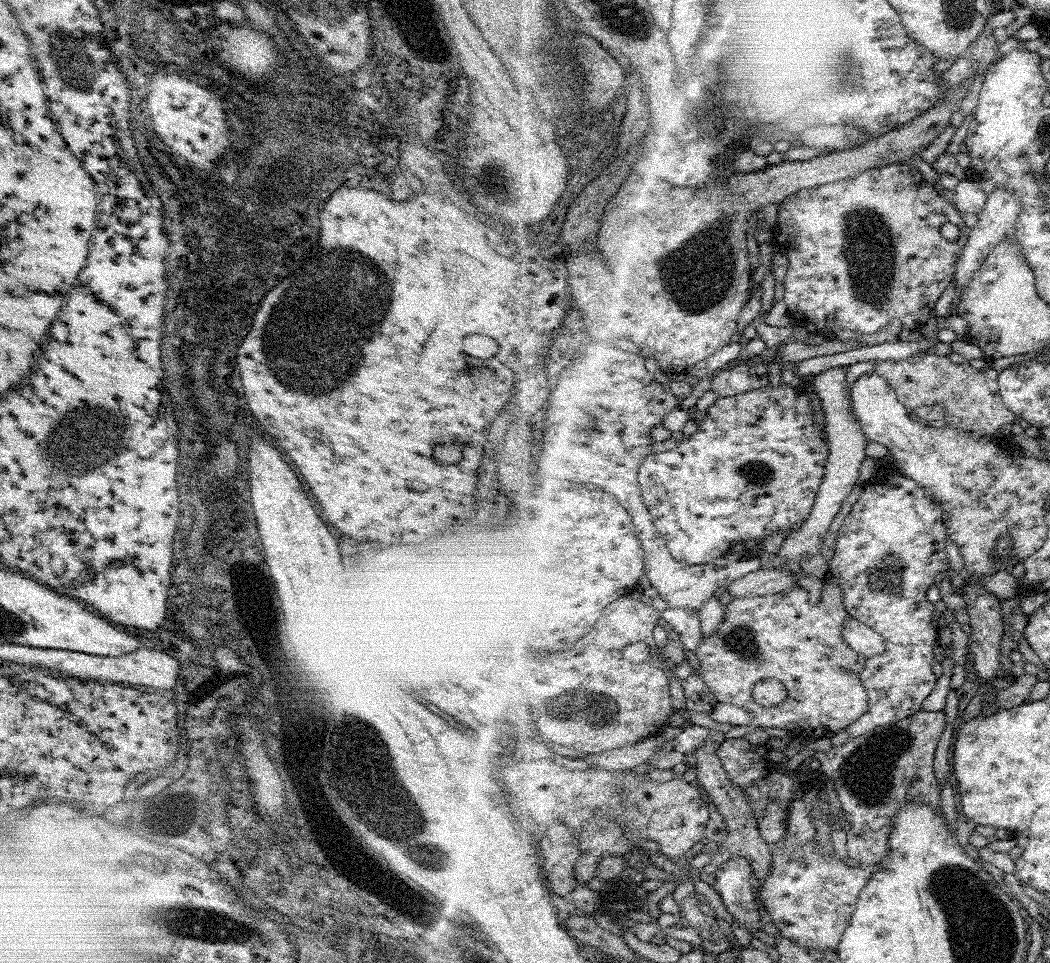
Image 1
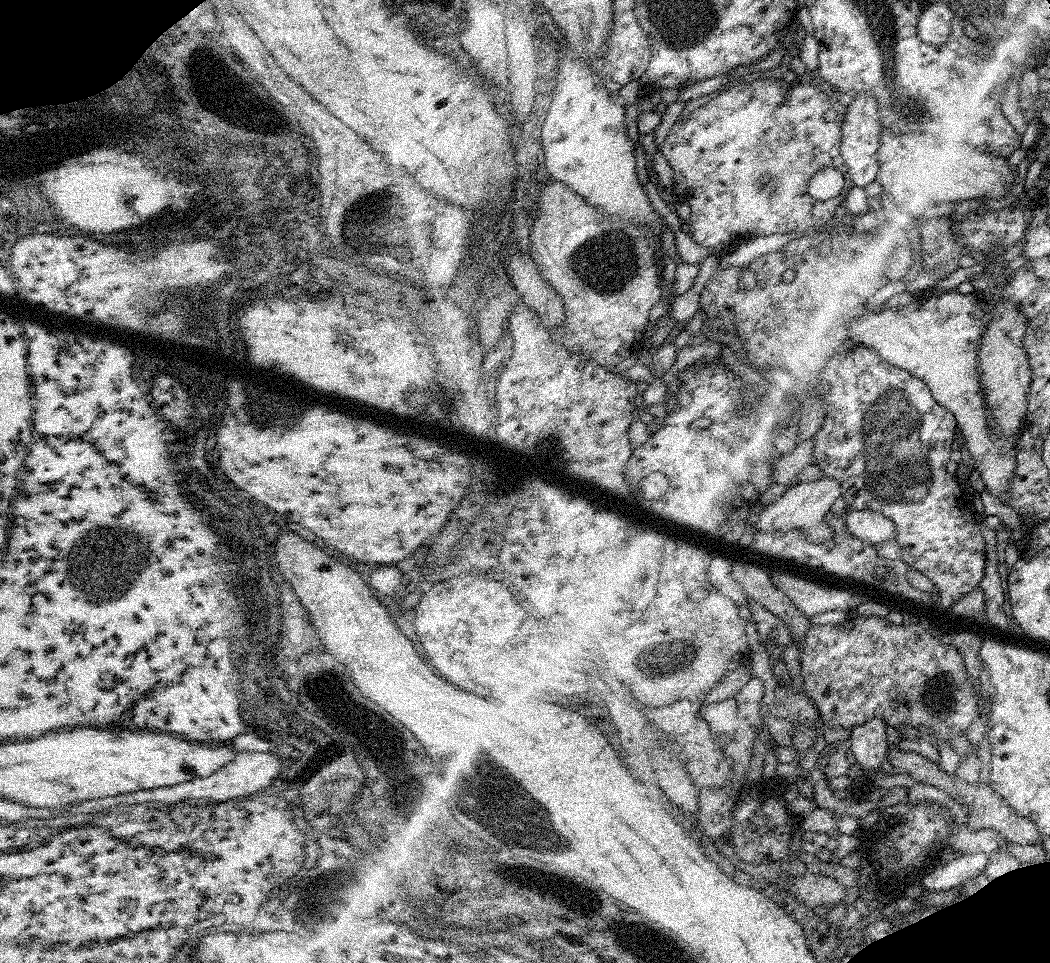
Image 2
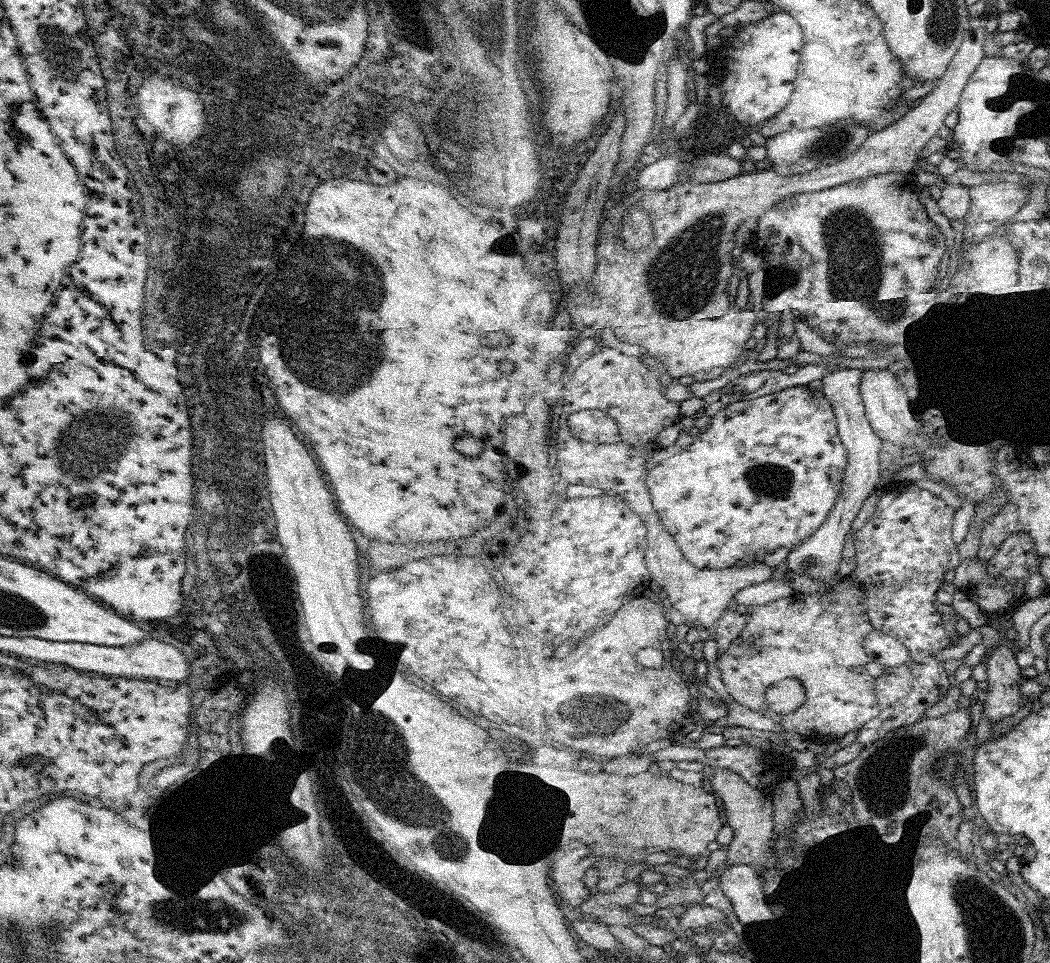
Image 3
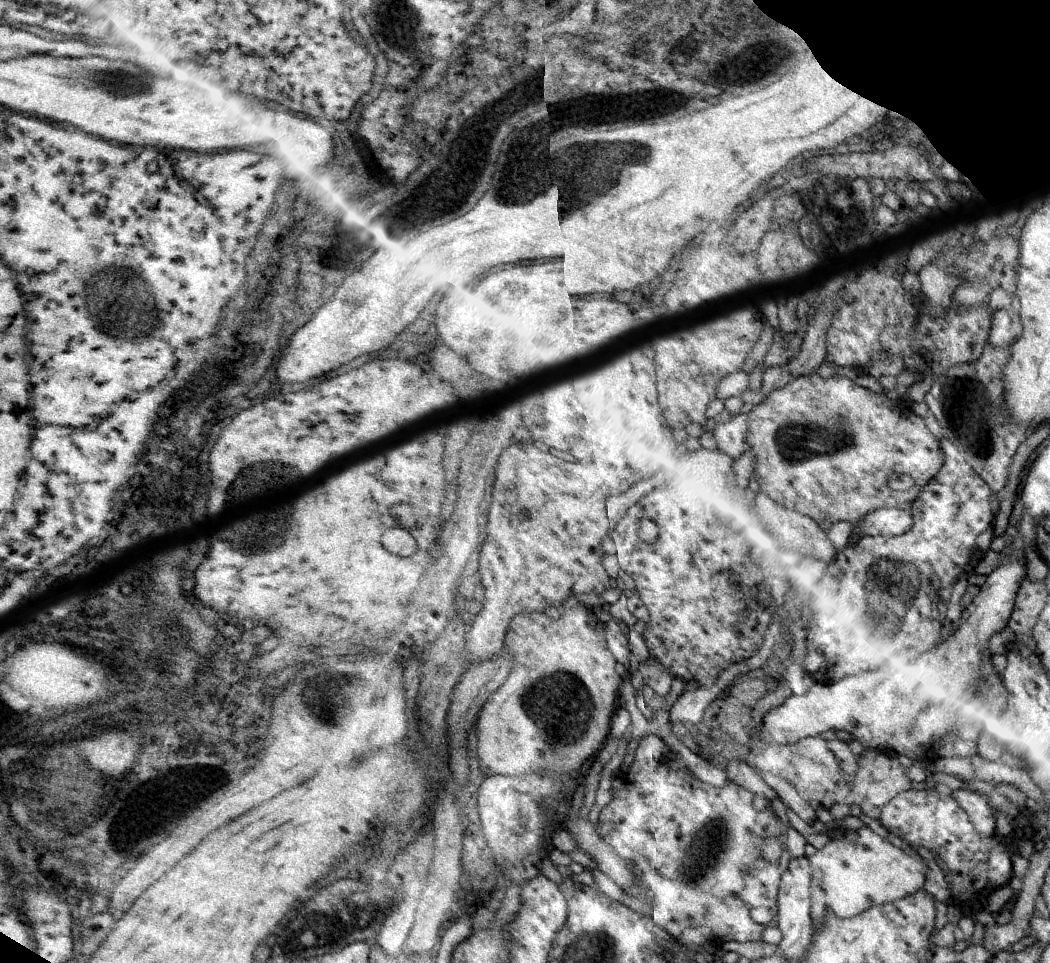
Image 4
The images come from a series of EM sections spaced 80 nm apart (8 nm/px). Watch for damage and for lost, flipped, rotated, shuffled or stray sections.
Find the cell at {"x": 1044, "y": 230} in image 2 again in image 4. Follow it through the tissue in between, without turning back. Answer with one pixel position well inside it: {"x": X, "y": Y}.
{"x": 979, "y": 808}

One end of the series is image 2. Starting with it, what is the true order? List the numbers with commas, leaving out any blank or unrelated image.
2, 4, 1, 3

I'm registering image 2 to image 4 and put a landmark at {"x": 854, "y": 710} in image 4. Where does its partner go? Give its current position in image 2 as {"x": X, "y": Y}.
{"x": 894, "y": 326}

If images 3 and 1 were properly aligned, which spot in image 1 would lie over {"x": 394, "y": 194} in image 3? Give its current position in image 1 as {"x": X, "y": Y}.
{"x": 407, "y": 199}

